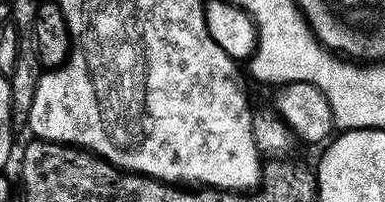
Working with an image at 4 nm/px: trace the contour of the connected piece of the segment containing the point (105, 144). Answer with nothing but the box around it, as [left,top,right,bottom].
[27,47,125,165]

